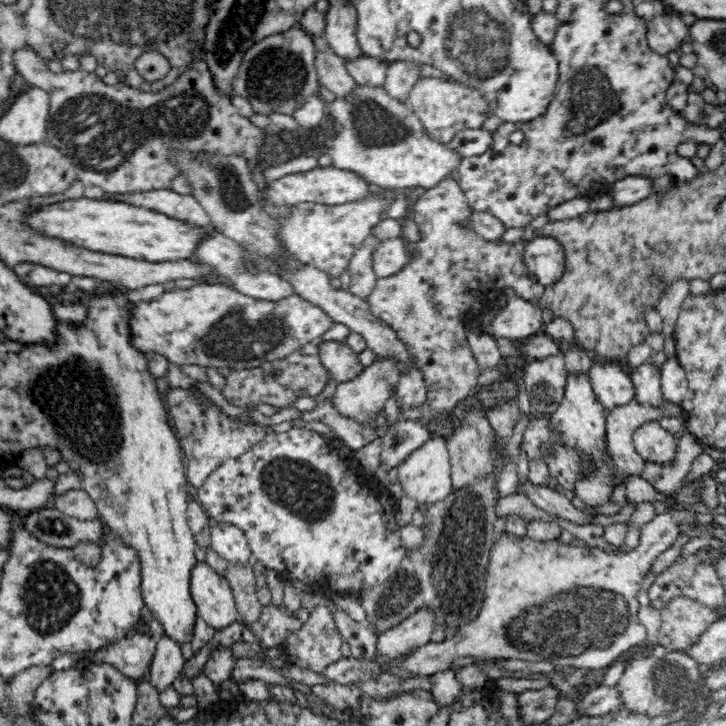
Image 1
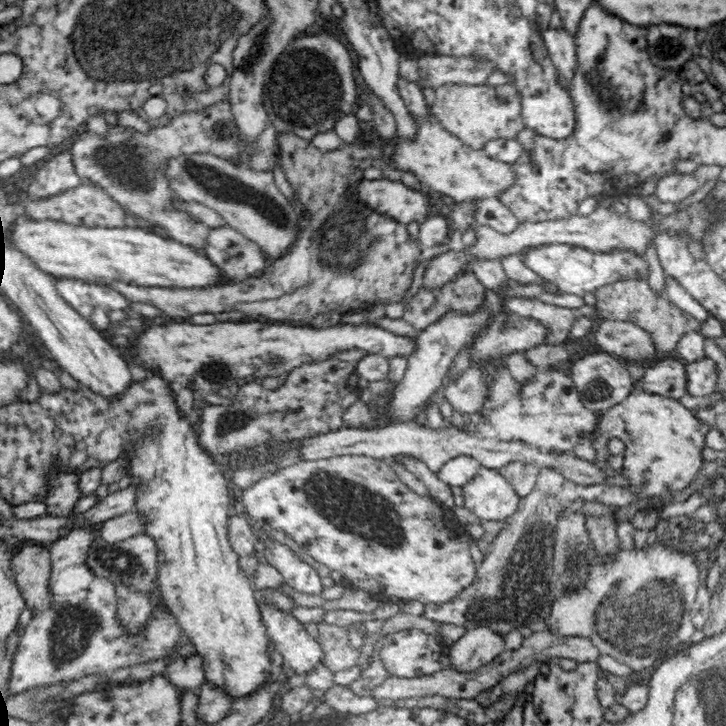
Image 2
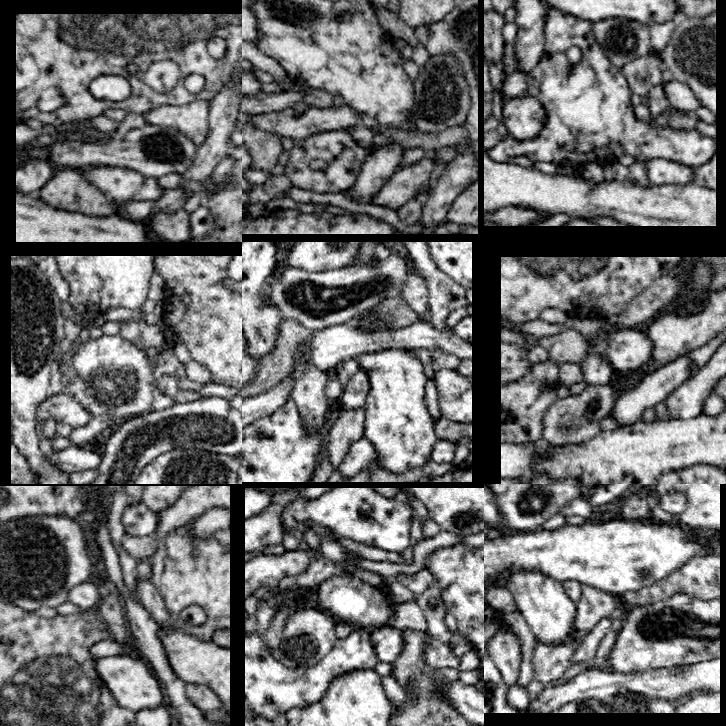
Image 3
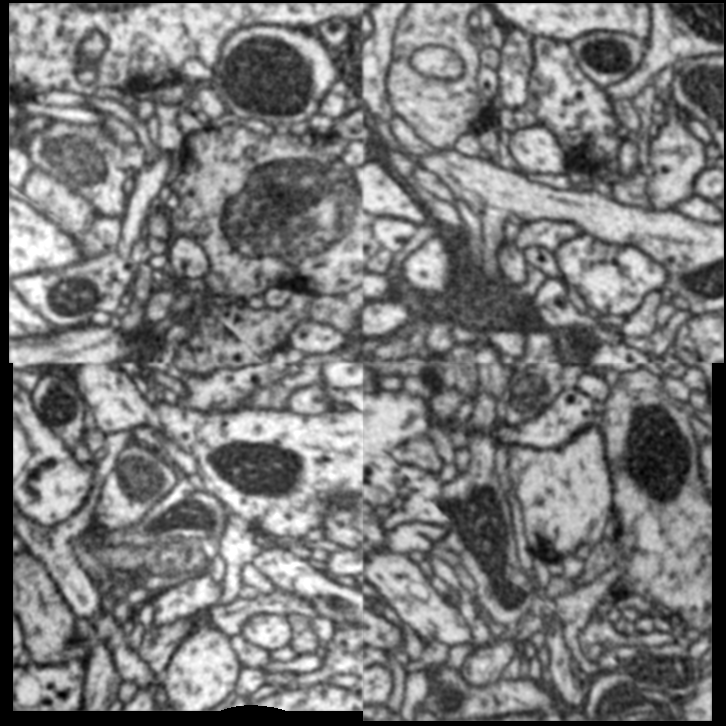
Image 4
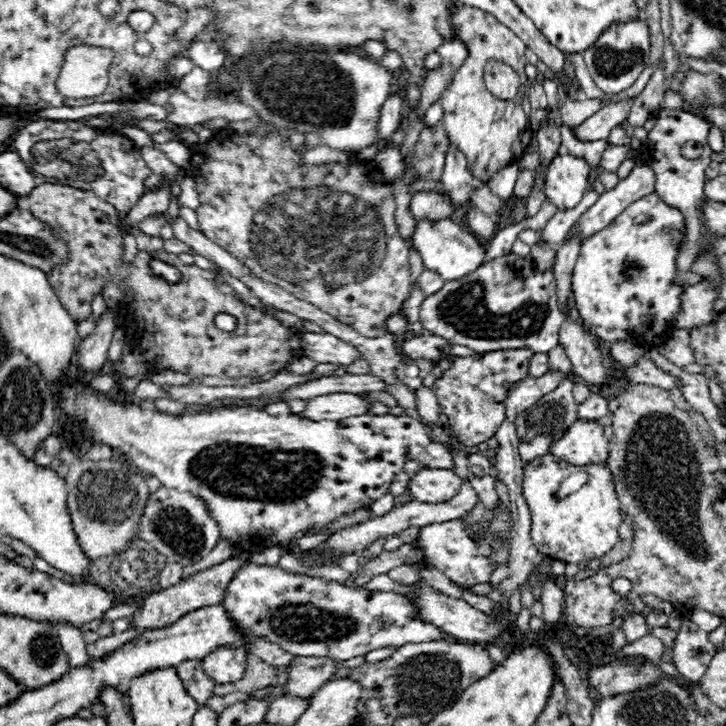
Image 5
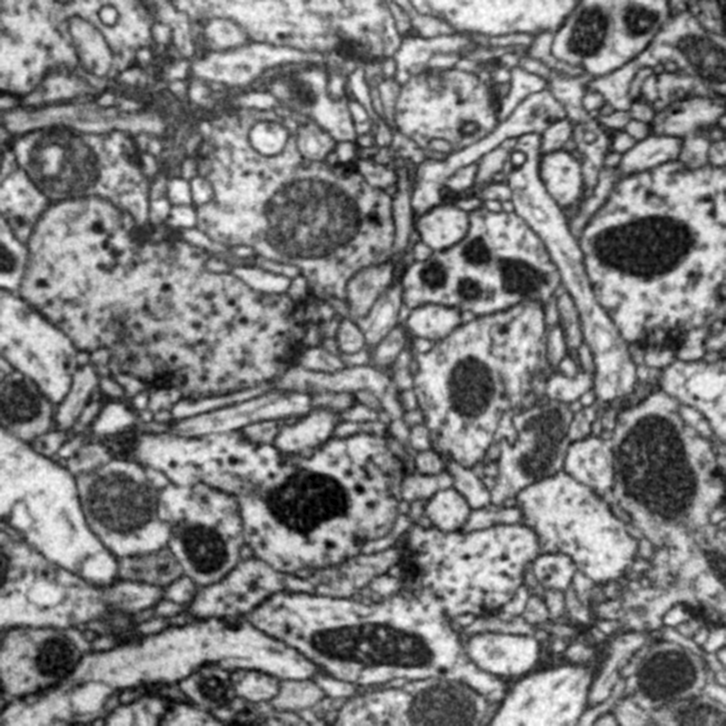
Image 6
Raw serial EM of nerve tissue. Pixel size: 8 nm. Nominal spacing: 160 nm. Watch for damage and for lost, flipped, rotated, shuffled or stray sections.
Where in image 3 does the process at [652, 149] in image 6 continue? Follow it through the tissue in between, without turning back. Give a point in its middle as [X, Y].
[673, 336]

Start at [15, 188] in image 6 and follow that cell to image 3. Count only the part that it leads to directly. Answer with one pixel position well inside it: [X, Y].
[30, 179]

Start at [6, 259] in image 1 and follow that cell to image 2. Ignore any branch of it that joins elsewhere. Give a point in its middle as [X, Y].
[343, 260]

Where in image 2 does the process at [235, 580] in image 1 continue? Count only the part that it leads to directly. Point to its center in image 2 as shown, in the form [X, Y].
[337, 654]

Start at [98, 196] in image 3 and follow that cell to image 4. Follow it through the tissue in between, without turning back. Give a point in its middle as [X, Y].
[70, 215]

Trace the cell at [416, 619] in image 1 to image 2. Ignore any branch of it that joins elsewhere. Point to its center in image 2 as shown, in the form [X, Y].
[477, 647]

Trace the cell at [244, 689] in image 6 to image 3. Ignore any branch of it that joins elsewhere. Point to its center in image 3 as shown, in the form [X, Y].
[461, 402]

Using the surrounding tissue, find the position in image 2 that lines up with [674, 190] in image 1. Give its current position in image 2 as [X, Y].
[701, 197]

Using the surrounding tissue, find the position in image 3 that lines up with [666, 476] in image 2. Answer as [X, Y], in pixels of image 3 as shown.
[123, 262]

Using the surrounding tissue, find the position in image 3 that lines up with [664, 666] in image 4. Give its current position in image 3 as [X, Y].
[214, 428]

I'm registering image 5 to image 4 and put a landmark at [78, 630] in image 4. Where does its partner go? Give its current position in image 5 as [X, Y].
[40, 630]

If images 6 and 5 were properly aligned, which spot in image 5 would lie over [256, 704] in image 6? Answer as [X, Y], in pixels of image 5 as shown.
[229, 695]

